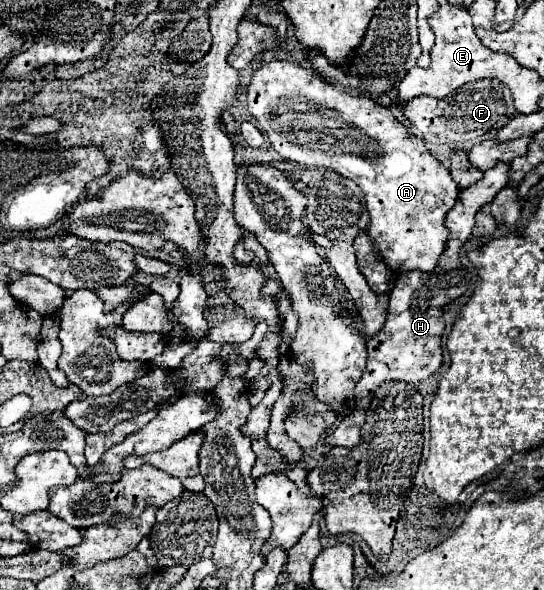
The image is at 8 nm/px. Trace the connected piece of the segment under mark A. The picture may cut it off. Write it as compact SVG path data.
M282 60L268 62L252 74L246 90L246 104L250 116L268 134L272 148L282 158L288 158L304 168L336 170L344 178L354 180L364 190L366 206L370 212L366 234L390 270L432 272L436 268L436 262L448 242L448 228L444 226L444 218L456 202L458 188L442 162L432 156L426 140L410 132L408 120L396 118L396 106L384 106L382 102L366 96L352 96L314 76L312 70L302 68L296 62Z

